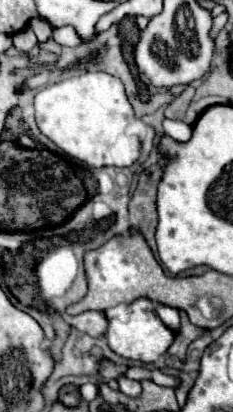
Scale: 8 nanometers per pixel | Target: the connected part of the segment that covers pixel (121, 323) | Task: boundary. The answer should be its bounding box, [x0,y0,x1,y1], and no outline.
[106,299,174,363]

